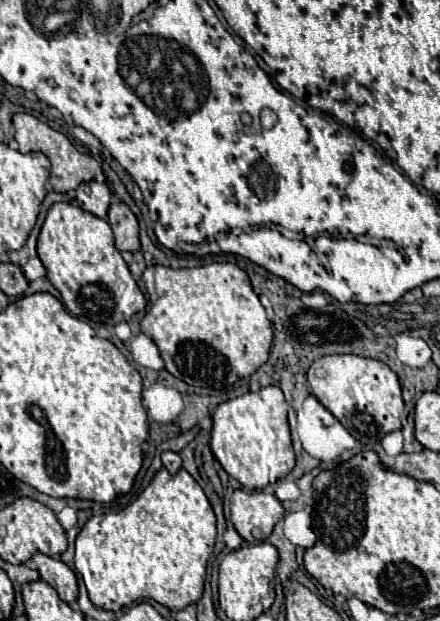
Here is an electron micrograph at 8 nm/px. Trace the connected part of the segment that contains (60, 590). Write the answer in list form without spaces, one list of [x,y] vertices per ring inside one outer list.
[[[41,552],[33,554],[33,562],[37,566],[37,572],[41,574],[41,580],[47,582],[49,586],[53,586],[61,600],[65,600],[67,604],[77,600],[77,594],[79,594],[77,576],[65,562],[61,562],[55,556],[41,554]]]

